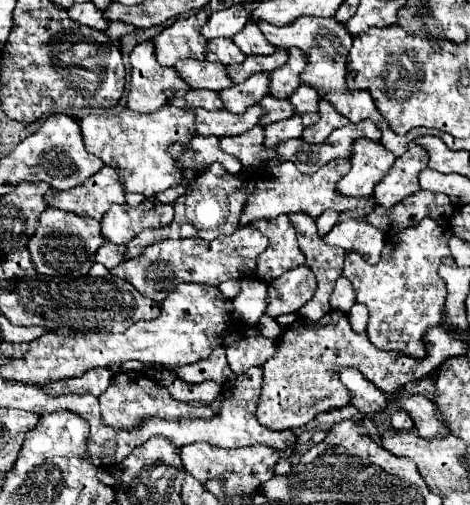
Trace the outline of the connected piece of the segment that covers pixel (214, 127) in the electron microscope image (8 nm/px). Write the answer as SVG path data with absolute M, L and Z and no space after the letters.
M253 105L245 113L229 113L225 109L219 111L207 111L207 109L195 109L195 129L197 135L239 135L249 131L259 123L259 117L263 115L263 109L259 105Z

